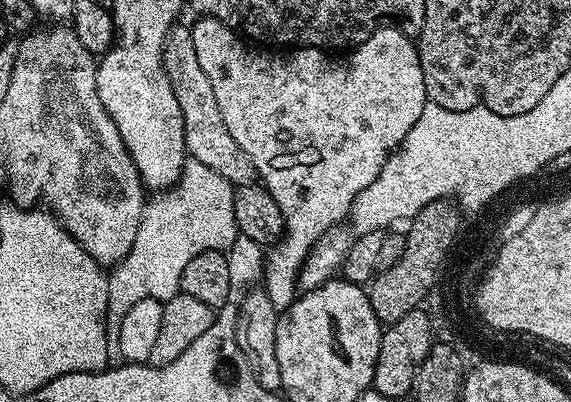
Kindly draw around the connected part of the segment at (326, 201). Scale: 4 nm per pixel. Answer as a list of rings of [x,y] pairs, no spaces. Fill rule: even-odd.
[[[200,17],[195,21],[197,23],[191,24],[190,27],[194,41],[194,53],[198,53],[198,65],[202,65],[203,72],[210,79],[210,86],[214,89],[214,98],[218,101],[218,110],[222,112],[222,121],[226,121],[226,129],[230,129],[230,137],[234,137],[234,141],[238,141],[242,153],[246,153],[246,157],[250,157],[261,184],[274,197],[279,211],[283,213],[285,232],[281,235],[279,242],[269,248],[262,276],[262,289],[273,302],[277,311],[283,311],[297,298],[301,266],[308,259],[313,245],[325,233],[349,218],[354,197],[358,197],[358,193],[362,189],[366,189],[366,185],[370,185],[370,181],[374,181],[374,177],[378,177],[378,173],[382,173],[382,165],[386,165],[386,161],[393,151],[400,146],[406,133],[410,133],[410,129],[414,129],[414,121],[418,121],[418,117],[422,117],[422,109],[424,104],[429,102],[429,98],[420,64],[420,52],[417,44],[409,36],[402,34],[397,27],[378,28],[365,43],[349,50],[345,54],[348,55],[345,59],[336,59],[340,57],[333,57],[327,50],[319,47],[302,47],[289,50],[287,53],[281,53],[276,49],[261,49],[259,46],[249,45],[237,32],[232,31],[222,21],[211,17]]]

